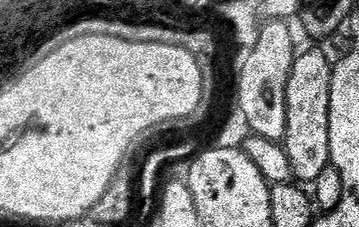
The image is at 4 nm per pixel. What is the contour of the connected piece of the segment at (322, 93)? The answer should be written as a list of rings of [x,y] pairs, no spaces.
[[[301,51],[290,70],[286,86],[286,134],[282,141],[295,179],[302,184],[316,181],[330,167],[330,82],[333,61],[320,52]]]

